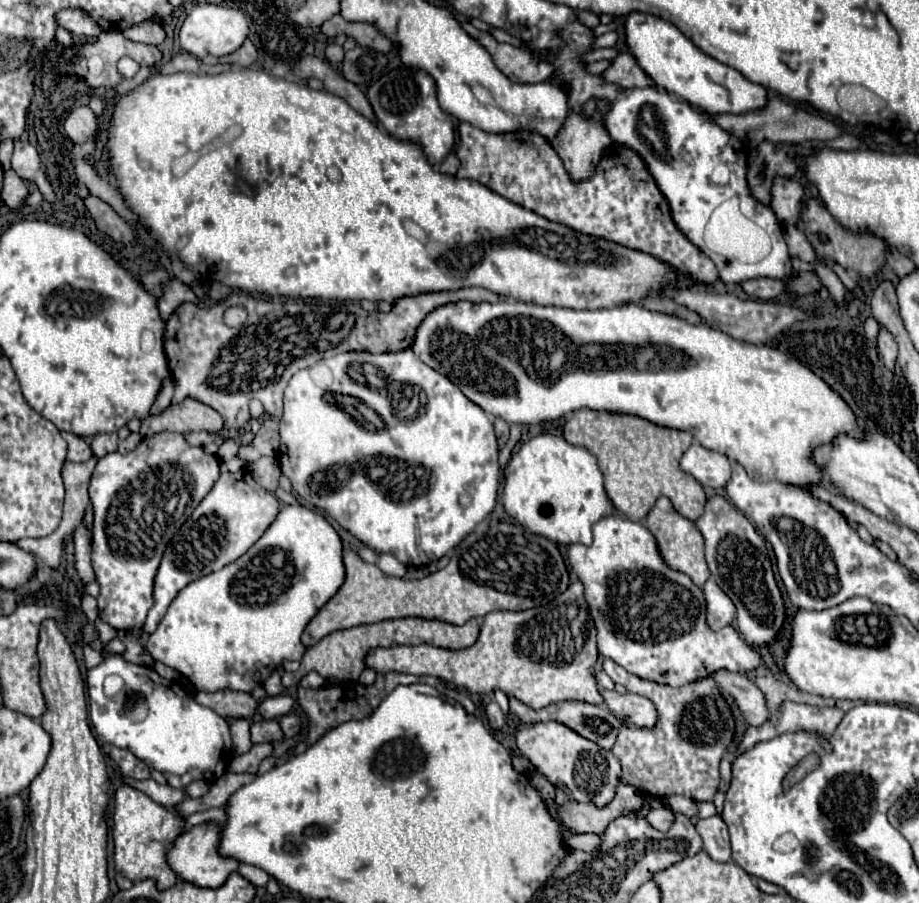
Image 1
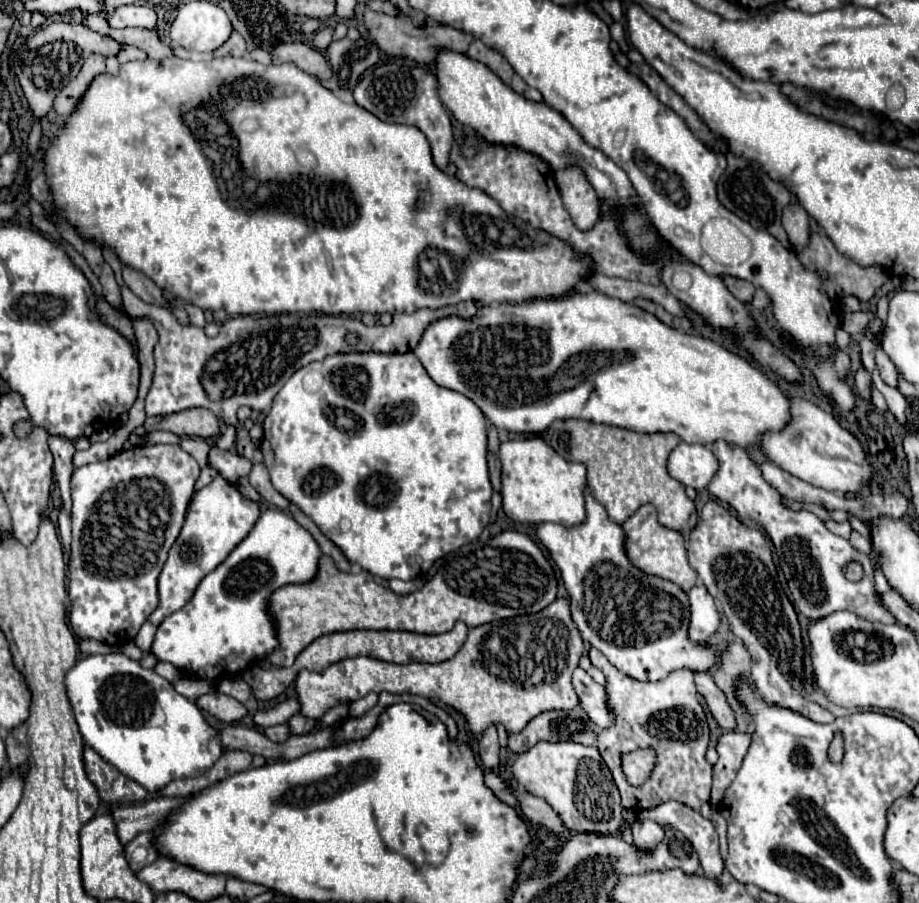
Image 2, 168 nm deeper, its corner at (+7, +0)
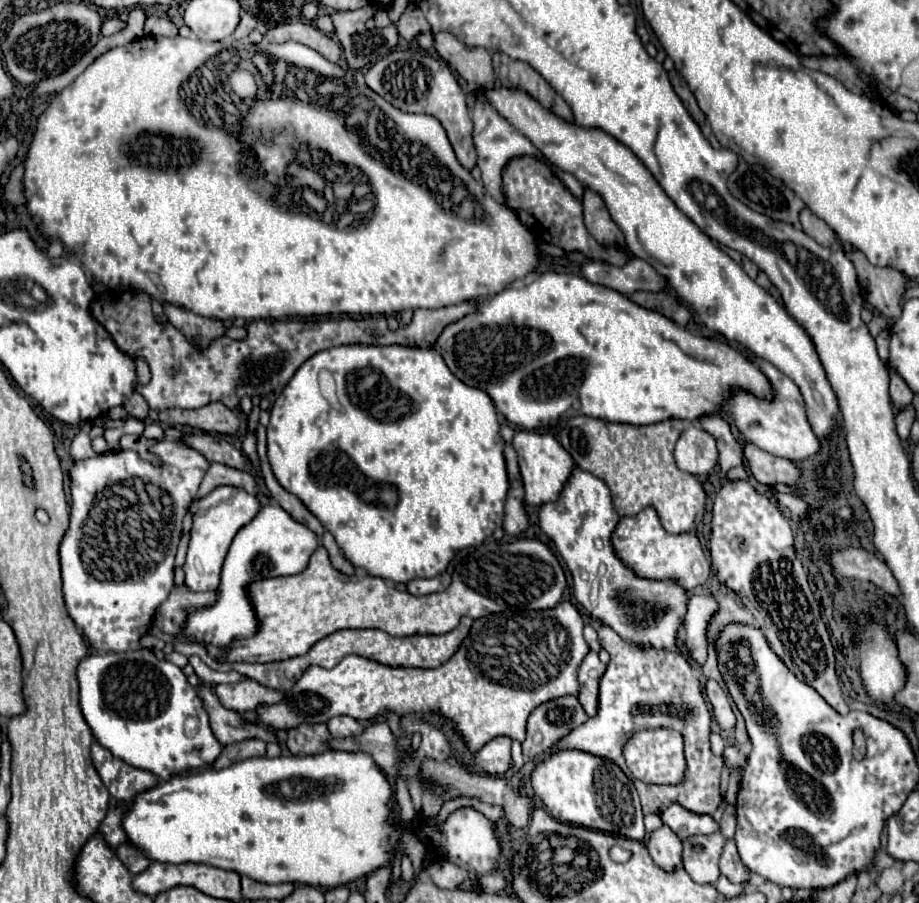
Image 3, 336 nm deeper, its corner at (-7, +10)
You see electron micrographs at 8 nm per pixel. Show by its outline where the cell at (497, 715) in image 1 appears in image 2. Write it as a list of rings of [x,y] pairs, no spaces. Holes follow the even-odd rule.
[[[490,725],[480,741],[478,741],[478,747],[480,747],[480,761],[482,766],[487,769],[496,769],[500,763],[500,743],[498,743],[498,733],[496,733],[496,727]]]

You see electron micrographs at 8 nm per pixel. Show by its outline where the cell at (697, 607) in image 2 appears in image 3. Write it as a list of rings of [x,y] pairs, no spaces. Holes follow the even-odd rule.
[[[694,593],[688,601],[682,637],[688,655],[696,665],[704,665],[706,661],[706,625],[716,609],[718,605],[710,593]]]

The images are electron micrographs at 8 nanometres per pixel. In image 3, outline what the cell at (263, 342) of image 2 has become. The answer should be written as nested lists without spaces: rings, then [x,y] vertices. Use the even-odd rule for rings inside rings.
[[[112,289],[100,291],[94,295],[90,303],[90,315],[110,333],[116,347],[132,359],[142,357],[150,367],[150,383],[134,387],[140,393],[150,409],[164,411],[172,407],[180,409],[200,409],[212,401],[220,401],[226,407],[234,409],[244,395],[268,395],[284,389],[284,385],[292,379],[296,369],[310,359],[314,353],[352,345],[352,343],[378,343],[378,345],[408,345],[408,347],[434,347],[438,335],[444,331],[448,323],[462,319],[474,311],[472,303],[458,303],[442,309],[416,309],[412,323],[404,329],[390,331],[386,327],[384,317],[368,317],[368,319],[284,319],[284,321],[252,321],[248,325],[248,337],[244,341],[232,341],[228,337],[220,337],[212,341],[206,351],[198,351],[188,339],[172,325],[158,323],[152,313],[150,299],[144,293]],[[374,327],[378,337],[366,335],[364,329]]]

